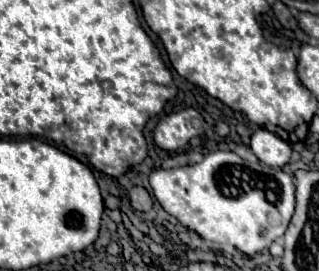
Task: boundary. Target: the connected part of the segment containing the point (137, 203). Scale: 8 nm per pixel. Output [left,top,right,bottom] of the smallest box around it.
[128,187,156,211]

